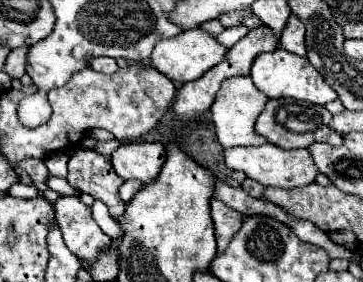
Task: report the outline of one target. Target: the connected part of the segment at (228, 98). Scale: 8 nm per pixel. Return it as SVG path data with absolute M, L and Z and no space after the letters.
M231 77L229 81L225 81L217 93L215 103L211 105L211 115L213 115L213 123L215 123L215 133L219 143L227 149L227 147L239 147L239 145L261 145L265 143L265 137L257 135L253 125L259 117L259 113L263 111L265 103L269 101L267 95L263 95L259 89L255 89L251 77Z

